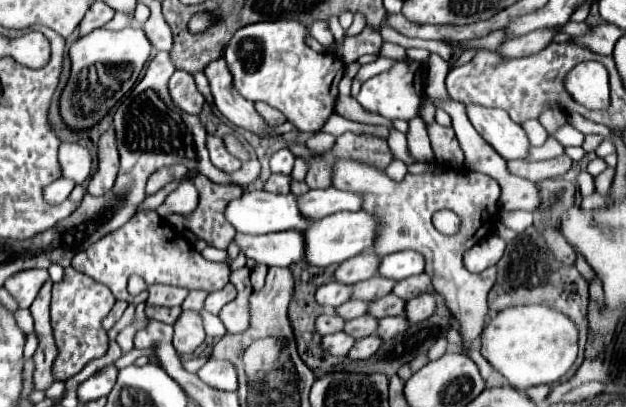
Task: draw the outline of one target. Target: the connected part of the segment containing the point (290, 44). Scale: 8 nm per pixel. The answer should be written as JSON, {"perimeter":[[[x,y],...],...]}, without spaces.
{"perimeter":[[[263,21],[253,23],[235,33],[227,43],[223,57],[233,75],[235,89],[249,101],[263,101],[279,109],[299,131],[319,131],[335,113],[337,85],[345,73],[345,65],[337,55],[313,51],[305,39],[309,29],[299,21]]]}

